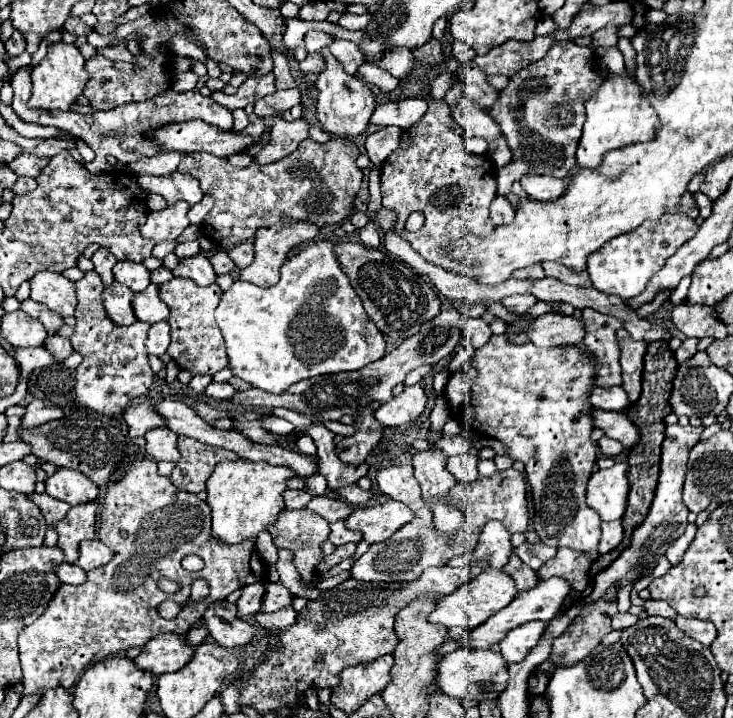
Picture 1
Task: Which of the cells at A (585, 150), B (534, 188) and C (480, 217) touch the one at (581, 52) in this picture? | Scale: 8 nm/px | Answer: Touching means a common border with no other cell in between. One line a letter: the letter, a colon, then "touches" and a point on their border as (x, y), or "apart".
A: touches (583, 123)
B: touches (541, 175)
C: touches (496, 181)

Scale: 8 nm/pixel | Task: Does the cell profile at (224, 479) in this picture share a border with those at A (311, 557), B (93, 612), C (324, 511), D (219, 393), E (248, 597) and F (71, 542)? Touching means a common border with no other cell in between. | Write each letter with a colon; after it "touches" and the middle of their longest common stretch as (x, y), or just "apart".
A: touches (276, 518)
B: touches (219, 539)
C: apart
D: apart
E: apart
F: apart

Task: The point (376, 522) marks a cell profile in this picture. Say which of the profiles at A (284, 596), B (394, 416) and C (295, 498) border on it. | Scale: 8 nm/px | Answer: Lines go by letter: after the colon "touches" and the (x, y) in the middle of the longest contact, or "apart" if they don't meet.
A: apart
B: apart
C: apart

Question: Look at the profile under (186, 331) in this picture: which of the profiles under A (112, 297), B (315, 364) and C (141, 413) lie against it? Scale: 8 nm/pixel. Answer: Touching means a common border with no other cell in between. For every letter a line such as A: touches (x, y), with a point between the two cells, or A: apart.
A: apart
B: touches (220, 330)
C: apart

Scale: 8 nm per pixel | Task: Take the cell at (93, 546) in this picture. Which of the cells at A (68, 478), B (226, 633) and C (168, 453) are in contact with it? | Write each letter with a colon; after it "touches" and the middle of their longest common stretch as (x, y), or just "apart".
A: apart
B: apart
C: apart

